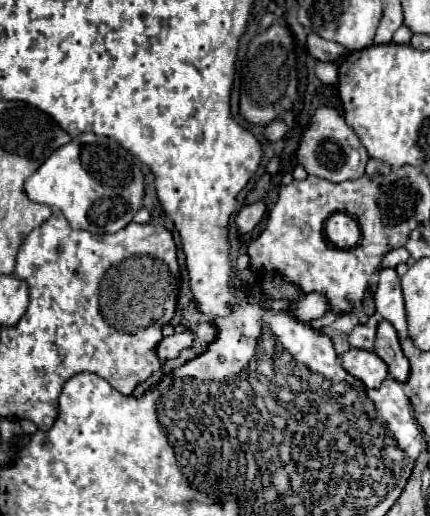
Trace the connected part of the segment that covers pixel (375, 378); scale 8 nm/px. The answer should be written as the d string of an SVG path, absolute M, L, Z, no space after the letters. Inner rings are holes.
M350 348L346 354L342 354L342 366L354 378L362 380L364 386L368 388L378 388L382 380L388 376L382 358L378 358L374 352L366 352L358 348Z

